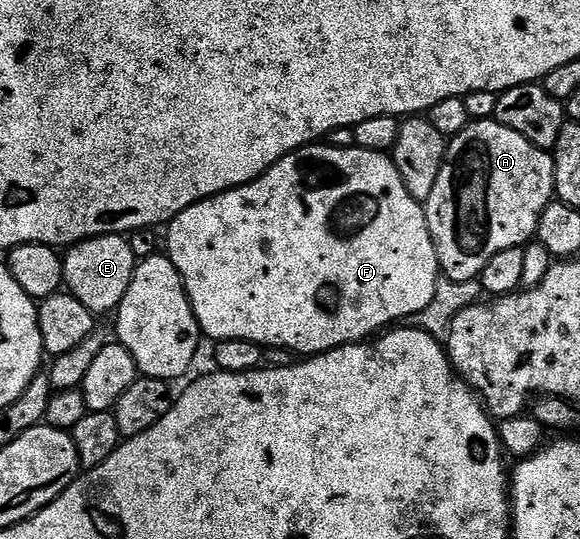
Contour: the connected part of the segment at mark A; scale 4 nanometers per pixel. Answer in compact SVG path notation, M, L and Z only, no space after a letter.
M495 119L470 120L469 125L448 142L445 162L431 195L423 202L429 234L435 243L440 272L452 281L478 280L491 255L507 247L524 247L537 236L539 215L555 197L555 163L552 152L531 144L519 131L503 127Z

